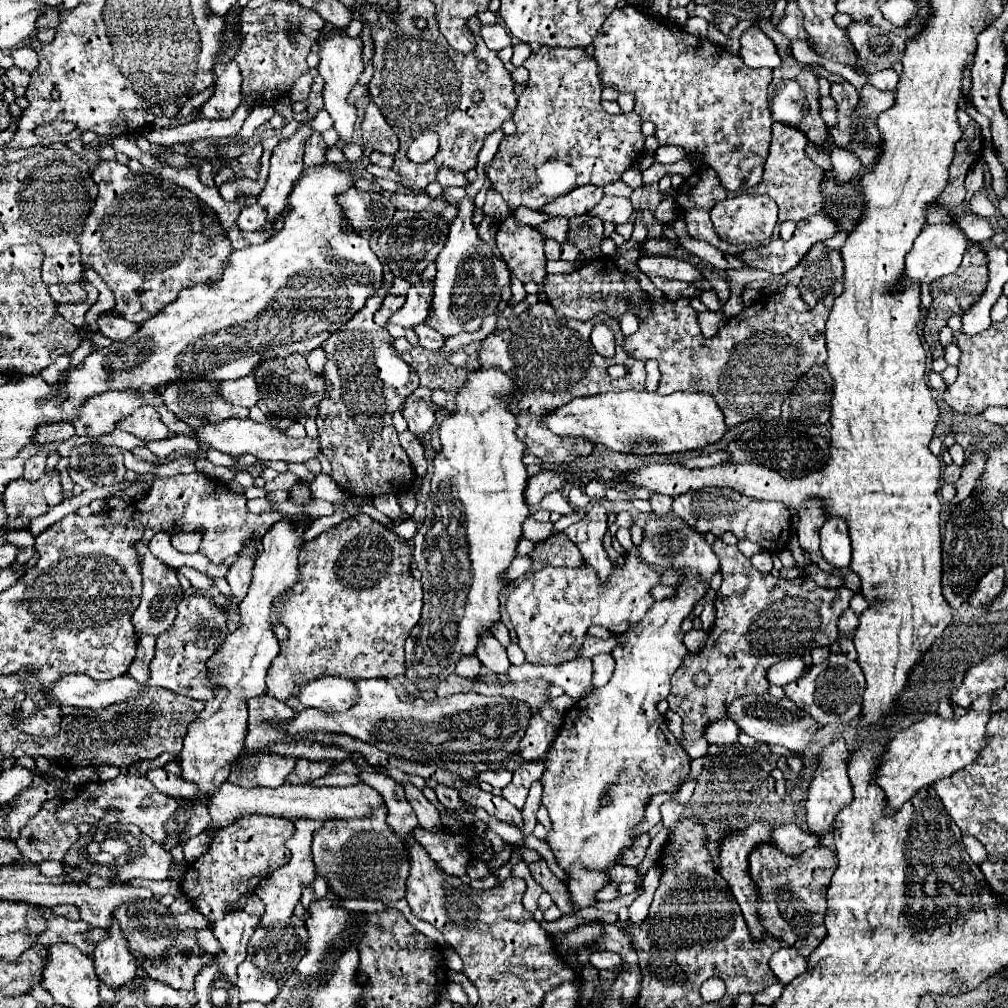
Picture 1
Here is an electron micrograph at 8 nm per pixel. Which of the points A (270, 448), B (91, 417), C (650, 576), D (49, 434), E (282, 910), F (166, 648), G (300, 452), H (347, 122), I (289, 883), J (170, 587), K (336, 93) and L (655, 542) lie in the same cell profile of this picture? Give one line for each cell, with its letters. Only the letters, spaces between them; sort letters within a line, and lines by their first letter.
A G
B
C
D
E I
F
H K
J
L

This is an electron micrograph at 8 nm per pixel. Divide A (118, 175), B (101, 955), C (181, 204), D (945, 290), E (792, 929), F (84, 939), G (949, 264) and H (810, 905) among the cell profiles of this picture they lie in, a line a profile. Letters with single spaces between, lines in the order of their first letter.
A C
B
D
E H
F
G

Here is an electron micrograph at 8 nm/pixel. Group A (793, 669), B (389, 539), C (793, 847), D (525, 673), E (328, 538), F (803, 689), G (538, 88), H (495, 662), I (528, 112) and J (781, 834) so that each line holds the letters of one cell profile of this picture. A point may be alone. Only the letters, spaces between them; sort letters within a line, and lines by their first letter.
A
B E
C J
D
F
G I
H

